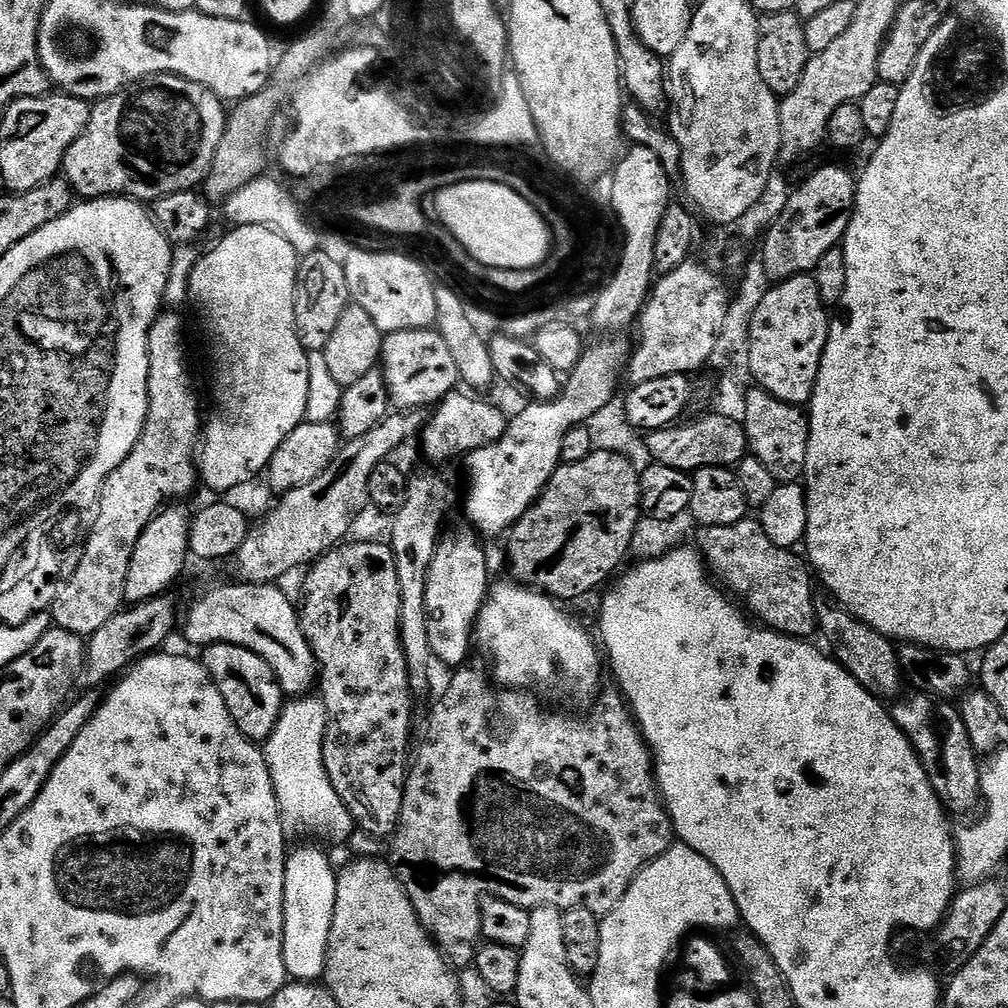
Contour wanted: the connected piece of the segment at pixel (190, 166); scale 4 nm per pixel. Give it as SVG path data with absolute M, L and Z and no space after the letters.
M165 74L162 76L149 76L131 86L125 87L123 90L116 92L113 96L103 97L92 104L92 113L90 114L90 122L86 126L86 130L82 130L82 134L77 140L71 144L70 150L64 155L64 166L62 169L63 177L69 188L77 197L83 199L100 199L108 196L127 196L129 199L141 202L155 202L168 197L170 194L189 192L203 185L208 178L208 172L212 168L214 162L214 154L218 150L218 146L222 142L222 134L226 123L226 104L221 100L217 93L211 88L202 86L198 82L190 82L181 76L173 76Z

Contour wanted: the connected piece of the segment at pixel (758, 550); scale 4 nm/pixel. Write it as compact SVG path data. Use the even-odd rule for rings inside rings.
M745 518L734 526L700 528L698 534L698 551L704 557L711 575L725 589L728 587L730 591L737 592L744 599L743 607L763 627L797 638L812 638L812 635L817 635L817 597L812 596L813 573L801 557L800 561L795 556L795 551L774 546L759 519Z

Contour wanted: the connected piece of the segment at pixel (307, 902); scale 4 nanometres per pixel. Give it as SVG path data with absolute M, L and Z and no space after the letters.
M300 848L288 858L284 871L284 945L282 958L289 977L296 982L316 982L328 961L330 926L334 922L337 869L320 848Z

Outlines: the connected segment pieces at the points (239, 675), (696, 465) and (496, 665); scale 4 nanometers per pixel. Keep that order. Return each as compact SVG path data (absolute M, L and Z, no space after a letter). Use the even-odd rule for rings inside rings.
M233 644L208 645L202 656L202 663L210 678L218 686L218 694L222 694L222 702L226 702L226 710L230 710L230 718L238 722L238 730L242 730L242 734L246 734L246 738L253 742L268 741L270 734L278 726L278 718L286 703L284 691L280 689L280 680L274 674L274 670L270 670L268 663L258 654Z
M715 414L687 420L647 433L648 452L655 463L691 474L706 466L735 469L749 455L743 423Z
M508 580L491 585L488 598L480 608L480 617L476 620L474 629L475 643L478 648L480 644L481 650L488 655L488 660L492 663L491 679L497 685L505 684L508 688L545 688L556 696L569 696L576 704L591 705L602 688L600 685L602 652L594 636L592 641L592 636L584 629L583 622L575 620L564 609L567 607L561 601L545 596L534 588L525 588L522 584Z

